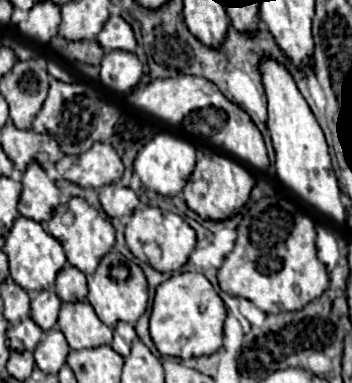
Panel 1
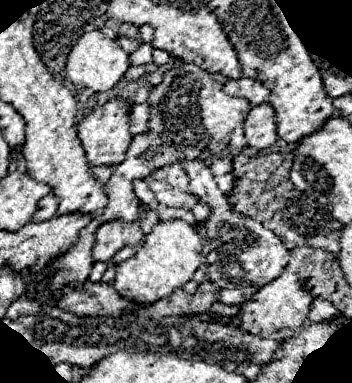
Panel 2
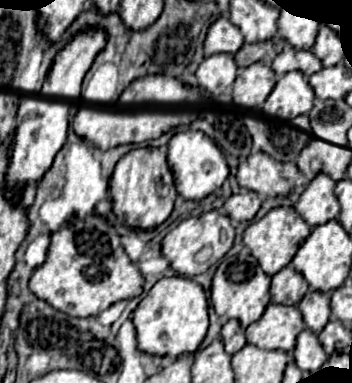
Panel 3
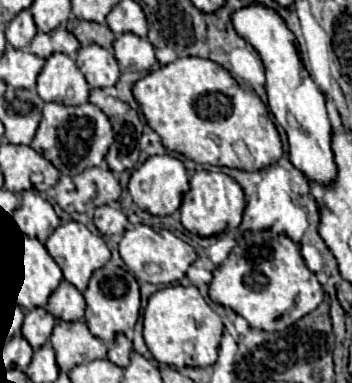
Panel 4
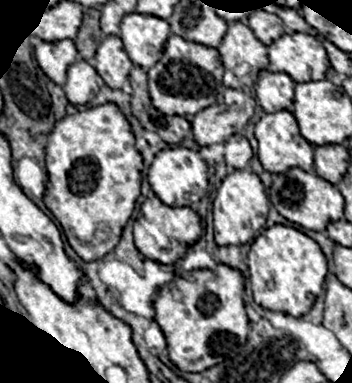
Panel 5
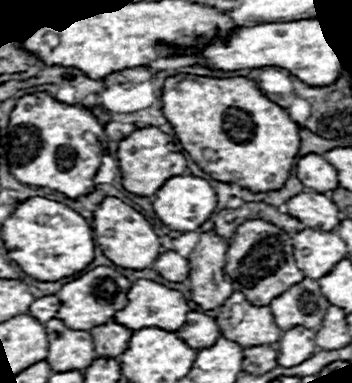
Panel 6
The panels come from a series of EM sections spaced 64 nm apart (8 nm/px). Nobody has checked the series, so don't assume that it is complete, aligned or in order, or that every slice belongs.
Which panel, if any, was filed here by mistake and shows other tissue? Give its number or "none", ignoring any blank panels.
2

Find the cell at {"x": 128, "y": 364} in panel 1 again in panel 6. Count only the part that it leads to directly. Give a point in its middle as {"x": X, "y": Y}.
{"x": 4, "y": 298}

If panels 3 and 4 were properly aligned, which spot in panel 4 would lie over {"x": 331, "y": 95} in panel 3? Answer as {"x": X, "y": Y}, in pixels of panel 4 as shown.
{"x": 18, "y": 80}

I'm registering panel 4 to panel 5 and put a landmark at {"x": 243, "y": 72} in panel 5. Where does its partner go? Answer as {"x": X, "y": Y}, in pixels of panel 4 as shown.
{"x": 39, "y": 184}

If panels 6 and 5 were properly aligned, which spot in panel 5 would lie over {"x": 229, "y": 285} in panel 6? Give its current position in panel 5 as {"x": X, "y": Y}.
{"x": 223, "y": 95}

